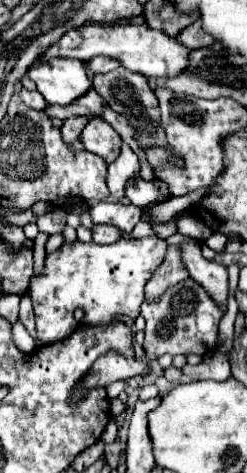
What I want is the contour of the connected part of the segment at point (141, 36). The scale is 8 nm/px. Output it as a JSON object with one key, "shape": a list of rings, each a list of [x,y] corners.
{"shape":[[[86,24],[82,28],[74,28],[70,32],[66,32],[66,36],[62,36],[58,40],[58,44],[54,44],[52,48],[48,48],[40,60],[48,62],[52,58],[76,58],[76,60],[92,60],[94,56],[112,56],[116,60],[120,60],[120,64],[128,70],[140,72],[148,78],[174,78],[180,76],[190,62],[190,50],[180,44],[176,38],[166,36],[160,30],[154,30],[146,24],[134,26],[134,24],[114,24],[114,26],[100,26],[100,24]]]}

